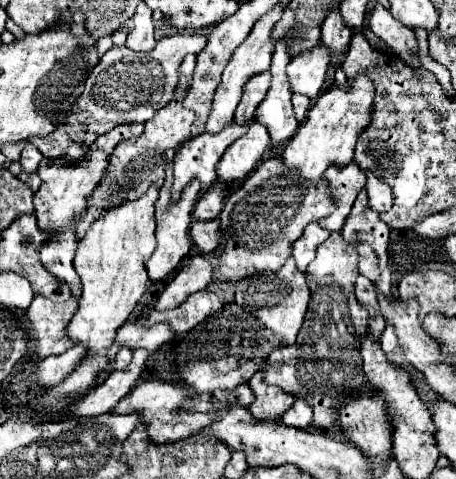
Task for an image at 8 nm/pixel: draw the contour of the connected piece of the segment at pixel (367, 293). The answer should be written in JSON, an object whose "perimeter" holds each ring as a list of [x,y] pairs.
{"perimeter":[[[363,275],[357,277],[355,295],[357,295],[359,303],[369,311],[369,321],[379,321],[379,317],[383,317],[379,311],[377,297],[375,297],[375,285],[367,277],[363,277]]]}

